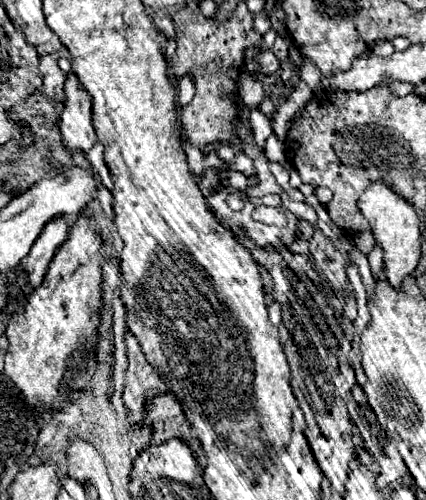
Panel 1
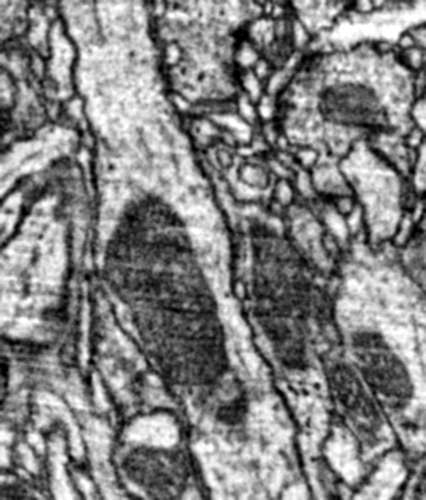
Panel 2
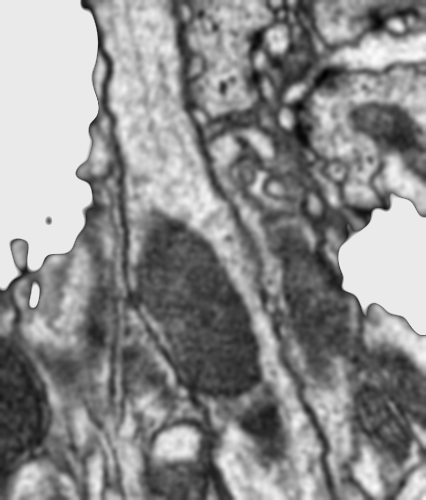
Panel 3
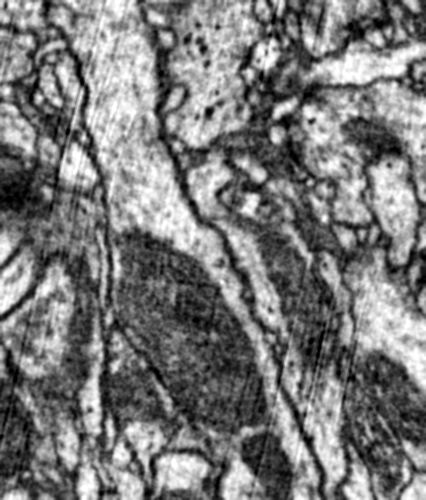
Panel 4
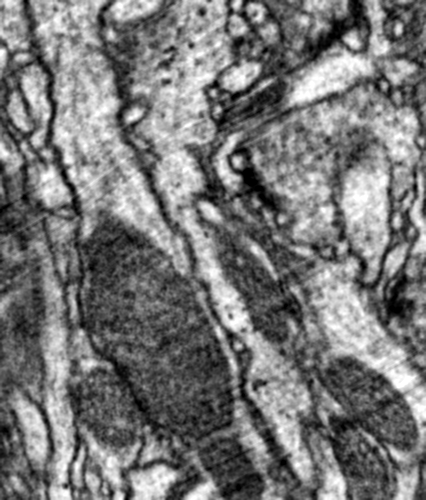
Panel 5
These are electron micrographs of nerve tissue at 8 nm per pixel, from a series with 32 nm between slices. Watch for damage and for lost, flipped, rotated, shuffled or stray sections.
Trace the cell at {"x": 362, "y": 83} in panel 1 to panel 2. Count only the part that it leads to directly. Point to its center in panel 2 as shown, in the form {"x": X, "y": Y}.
{"x": 350, "y": 29}

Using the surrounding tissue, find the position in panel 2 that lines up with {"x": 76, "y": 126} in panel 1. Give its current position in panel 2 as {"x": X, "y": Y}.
{"x": 56, "y": 80}

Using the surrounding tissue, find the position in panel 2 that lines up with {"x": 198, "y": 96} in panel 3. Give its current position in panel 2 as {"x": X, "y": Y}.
{"x": 174, "y": 83}

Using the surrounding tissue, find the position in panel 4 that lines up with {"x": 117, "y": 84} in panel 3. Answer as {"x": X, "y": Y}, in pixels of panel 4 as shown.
{"x": 94, "y": 109}

